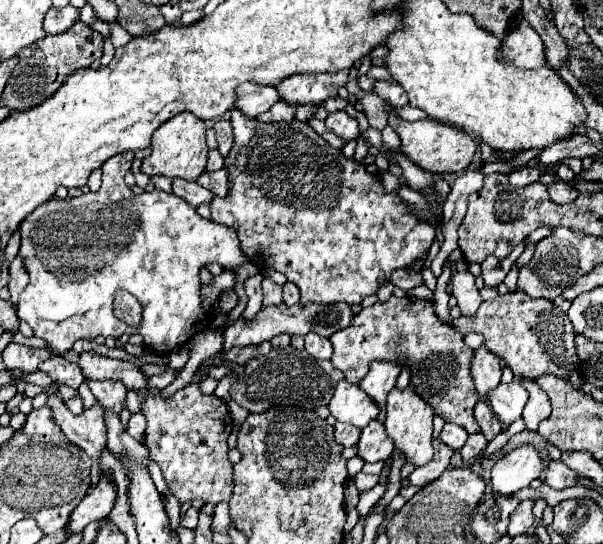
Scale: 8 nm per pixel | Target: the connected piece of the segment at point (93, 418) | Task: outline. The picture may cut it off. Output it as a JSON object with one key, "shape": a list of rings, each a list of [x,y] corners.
{"shape":[[[55,394],[49,396],[47,404],[53,410],[53,420],[57,420],[59,428],[65,432],[65,436],[73,444],[83,448],[93,462],[101,464],[101,454],[105,450],[105,438],[107,438],[105,422],[101,420],[101,408],[93,406],[93,408],[85,410],[83,414],[75,416],[69,412],[65,402]]]}

